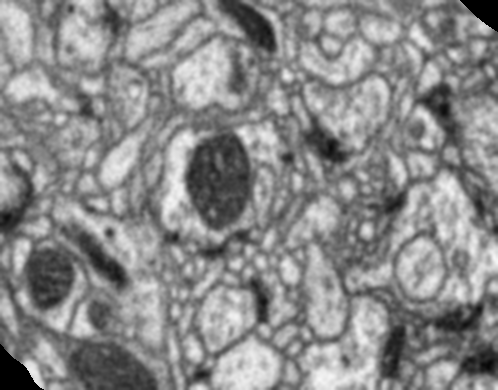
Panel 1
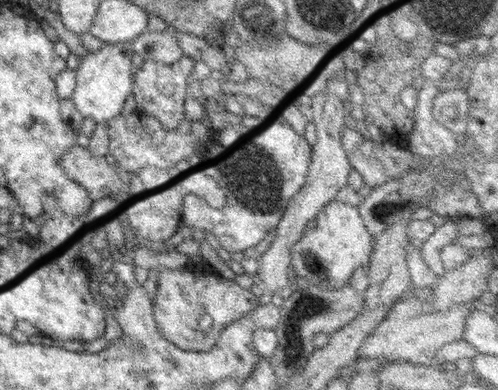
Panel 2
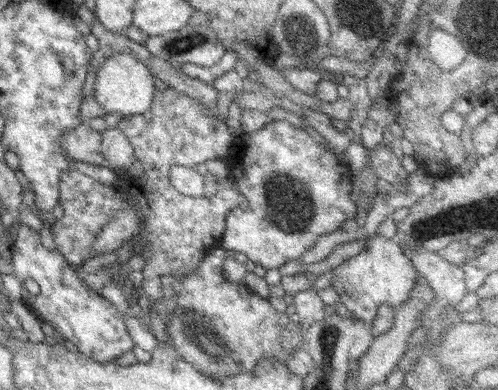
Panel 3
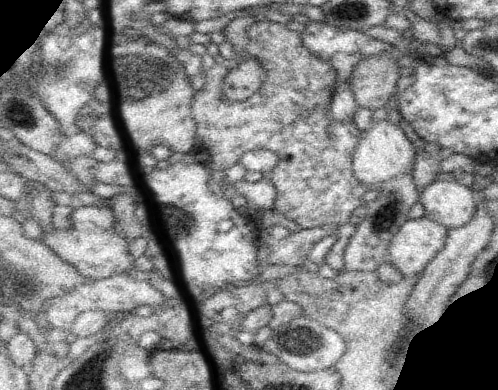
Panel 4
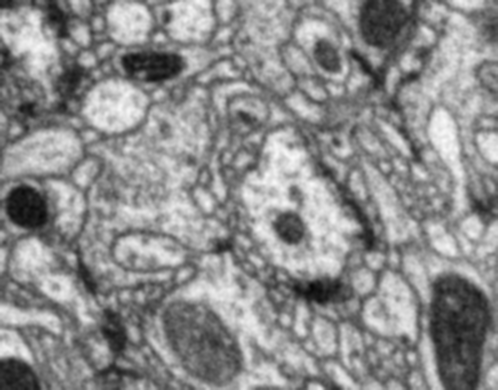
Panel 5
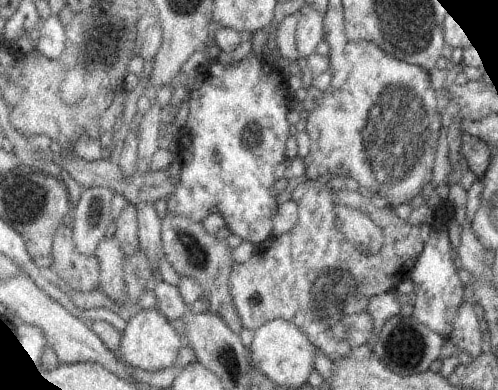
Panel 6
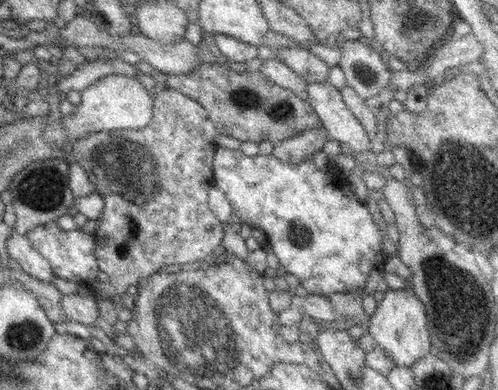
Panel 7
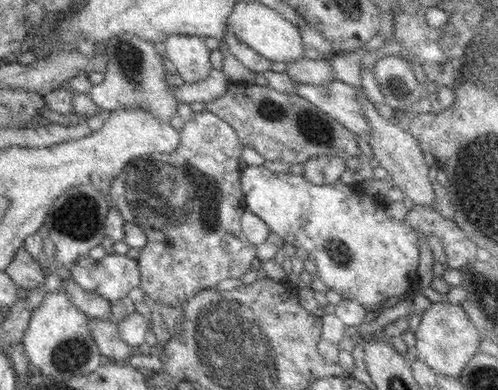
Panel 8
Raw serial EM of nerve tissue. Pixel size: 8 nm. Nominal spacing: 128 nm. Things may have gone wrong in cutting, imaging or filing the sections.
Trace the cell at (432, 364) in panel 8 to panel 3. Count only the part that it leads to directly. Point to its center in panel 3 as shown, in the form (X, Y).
(382, 275)

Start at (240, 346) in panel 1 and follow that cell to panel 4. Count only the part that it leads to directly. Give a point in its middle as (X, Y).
(383, 151)

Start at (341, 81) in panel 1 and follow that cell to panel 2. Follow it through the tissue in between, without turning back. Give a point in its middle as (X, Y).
(32, 385)

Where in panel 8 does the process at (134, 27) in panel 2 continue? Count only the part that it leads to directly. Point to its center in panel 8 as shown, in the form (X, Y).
(278, 40)

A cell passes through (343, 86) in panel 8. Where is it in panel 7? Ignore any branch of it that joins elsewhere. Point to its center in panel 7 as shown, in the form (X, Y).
(340, 125)

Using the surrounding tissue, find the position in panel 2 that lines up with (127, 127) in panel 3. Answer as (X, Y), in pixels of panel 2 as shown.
(104, 140)

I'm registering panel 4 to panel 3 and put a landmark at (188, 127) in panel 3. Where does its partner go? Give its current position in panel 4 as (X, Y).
(315, 190)

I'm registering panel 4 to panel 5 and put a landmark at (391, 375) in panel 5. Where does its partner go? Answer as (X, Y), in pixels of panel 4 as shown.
(21, 199)

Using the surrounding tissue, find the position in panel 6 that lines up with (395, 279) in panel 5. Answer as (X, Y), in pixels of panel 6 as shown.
(215, 30)

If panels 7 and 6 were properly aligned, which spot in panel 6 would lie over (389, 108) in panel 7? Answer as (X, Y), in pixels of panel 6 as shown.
(101, 152)

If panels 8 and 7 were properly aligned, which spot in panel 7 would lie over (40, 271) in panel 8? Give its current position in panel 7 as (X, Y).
(6, 240)

